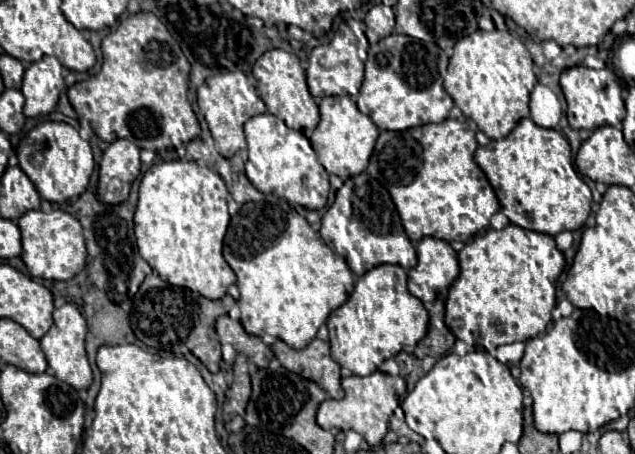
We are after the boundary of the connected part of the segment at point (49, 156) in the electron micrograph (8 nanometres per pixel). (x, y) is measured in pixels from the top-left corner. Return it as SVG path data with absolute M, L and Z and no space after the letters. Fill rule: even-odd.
M44 121L26 133L18 145L18 163L36 185L40 197L50 203L64 203L70 197L82 195L94 171L90 143L84 141L72 125L60 121Z

